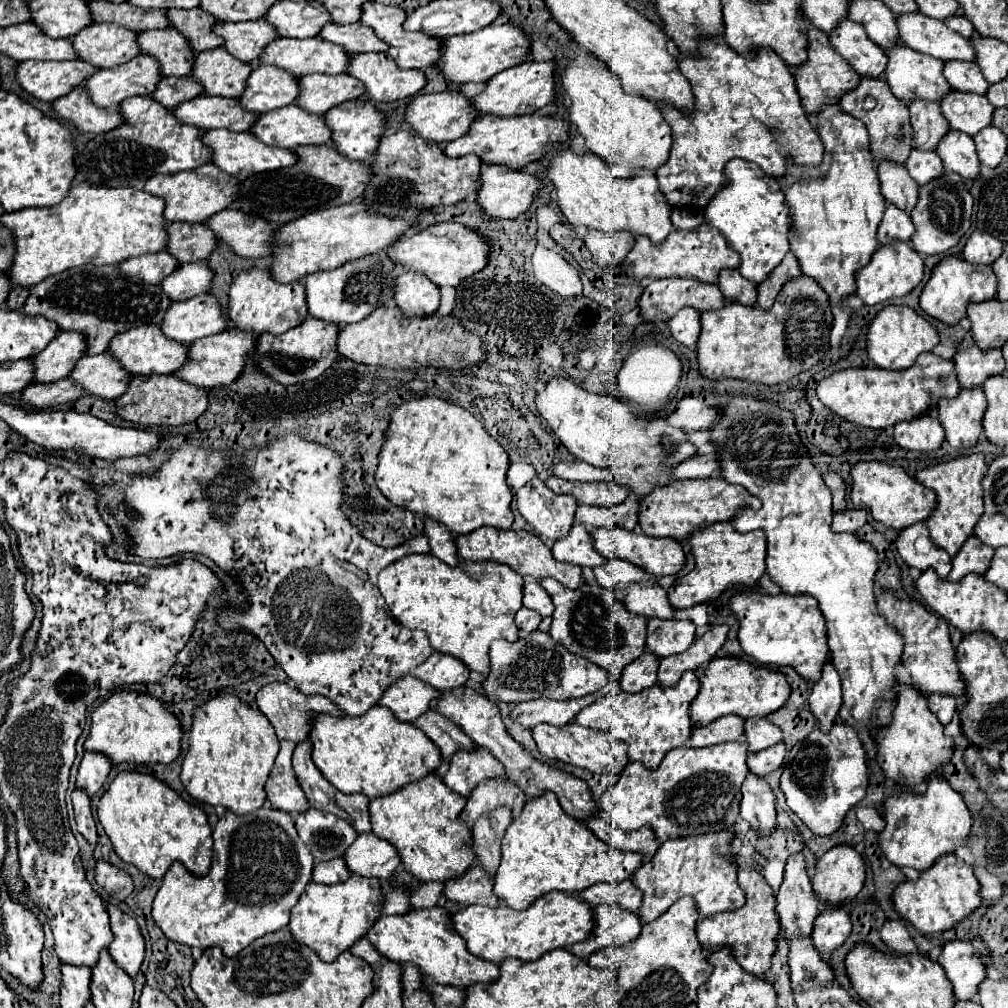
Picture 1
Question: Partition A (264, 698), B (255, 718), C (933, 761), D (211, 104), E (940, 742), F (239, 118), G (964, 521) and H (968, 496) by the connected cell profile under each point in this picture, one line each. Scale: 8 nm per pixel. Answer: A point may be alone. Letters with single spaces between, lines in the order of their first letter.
A
B
C E
D F
G H

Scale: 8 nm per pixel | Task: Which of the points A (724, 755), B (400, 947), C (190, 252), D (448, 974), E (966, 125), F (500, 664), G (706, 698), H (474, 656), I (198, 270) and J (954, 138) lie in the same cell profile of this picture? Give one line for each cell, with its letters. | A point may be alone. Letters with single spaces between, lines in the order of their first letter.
A
B D
C
E
F
G
H
I
J

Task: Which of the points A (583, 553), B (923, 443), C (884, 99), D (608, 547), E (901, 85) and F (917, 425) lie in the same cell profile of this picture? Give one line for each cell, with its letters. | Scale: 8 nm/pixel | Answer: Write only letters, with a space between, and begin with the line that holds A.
A
B F
C
D
E

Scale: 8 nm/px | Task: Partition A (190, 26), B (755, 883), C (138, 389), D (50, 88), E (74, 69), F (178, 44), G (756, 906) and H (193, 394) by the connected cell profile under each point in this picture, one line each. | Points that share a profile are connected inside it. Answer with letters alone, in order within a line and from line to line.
A
B G
C H
D E
F

